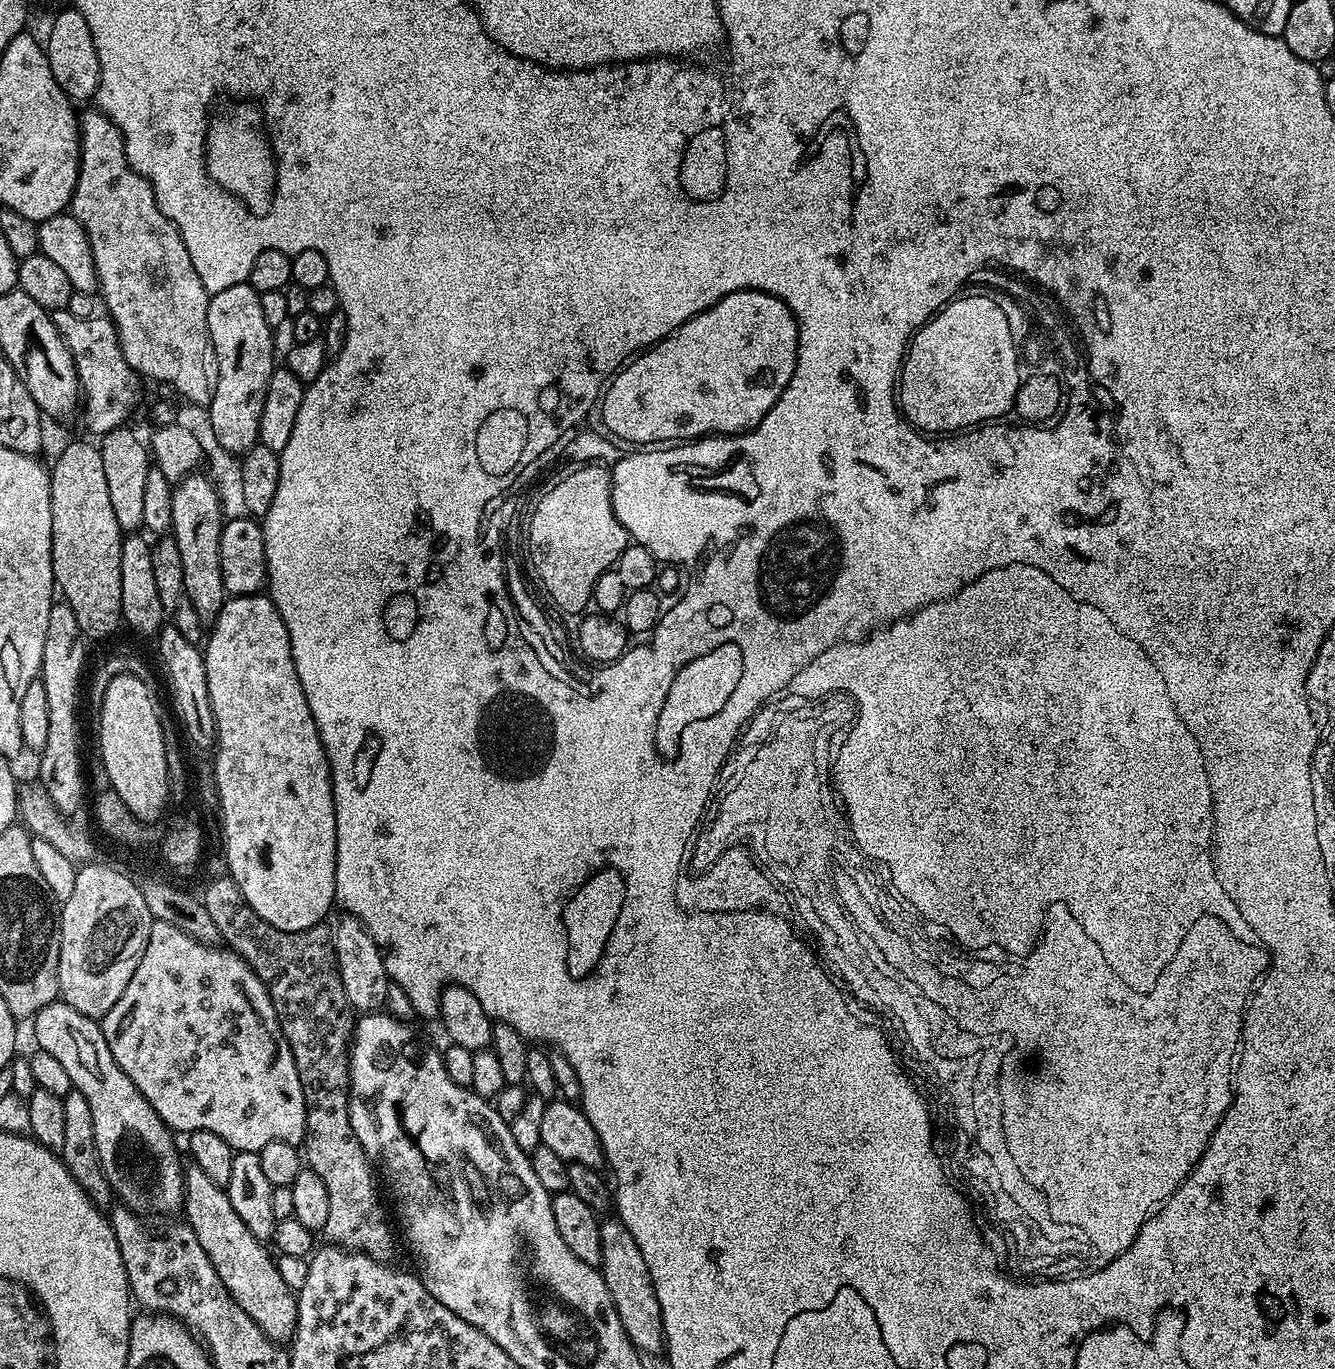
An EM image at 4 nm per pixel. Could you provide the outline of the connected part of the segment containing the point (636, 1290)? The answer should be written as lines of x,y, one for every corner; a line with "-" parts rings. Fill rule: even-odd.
608,1218
600,1220
602,1262
598,1271
606,1282
606,1290
610,1290
614,1310
618,1310
618,1319
622,1321
622,1330
626,1330
637,1352
659,1353
664,1347
664,1327
658,1296
654,1294
654,1282
646,1266
646,1258
642,1258
642,1250
638,1250
638,1242
634,1242
634,1234
626,1230
626,1226
619,1218
606,1219

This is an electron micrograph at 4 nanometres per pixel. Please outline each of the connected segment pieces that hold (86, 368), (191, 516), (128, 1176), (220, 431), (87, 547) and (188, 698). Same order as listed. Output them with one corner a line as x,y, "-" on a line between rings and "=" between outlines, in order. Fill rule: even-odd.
59,308
51,313
51,318
58,326
60,337
70,350
76,374
80,379
85,426
96,438
121,427
127,421
124,419
131,414
132,407
140,396
142,380
126,362
116,327
113,326
111,319
104,314
90,318
74,318
74,314
70,314
67,308
=
189,474
172,489
172,531
171,539
175,540
182,553
182,578
184,579
184,595
198,610
198,618
205,622
214,622
222,610
226,599
224,591
224,575
220,561
220,536
224,532
226,519
220,508
220,498
212,480
207,475
=
57,1002
54,1004
47,1004
43,1010
37,1014
31,1021
30,1027
32,1032
36,1035
35,1047
39,1051
51,1054
51,1056
62,1062
62,1066
66,1069
66,1075
70,1078
73,1089
82,1094
82,1098
86,1098
86,1102
90,1102
90,1115
94,1117
94,1142
98,1146
98,1158
100,1159
100,1165
102,1170
106,1174
108,1179
108,1185
112,1187
113,1197
123,1207
130,1209
132,1212
138,1212
141,1214
152,1214
148,1212
176,1212
179,1213
184,1206
184,1169
185,1165
180,1164
180,1156
176,1153
176,1144
174,1139
174,1133
172,1129
164,1125
164,1119
161,1118
156,1111
154,1106
150,1106
150,1102
146,1102
146,1098
138,1090
138,1086
134,1086
134,1082
130,1082
130,1078
122,1070
122,1066
118,1066
118,1062
114,1062
114,1054
110,1054
110,1046
106,1042
104,1037
104,1029
95,1020
91,1020
86,1014
78,1014
78,1010
74,1010
74,1006
63,1002
=
247,282
238,286
229,286
228,289
221,292
211,293
208,298
206,322
208,323
210,342
214,346
214,354
218,358
218,386
214,390
212,401
206,405
210,423
214,428
215,437
226,451
233,454
245,454
255,448
260,439
262,406
274,367
274,361
272,361
274,330
262,315
260,293
252,289
252,285
=
84,440
66,445
50,475
52,579
59,595
64,595
63,603
74,610
81,633
89,641
104,640
122,624
122,533
110,506
99,447
=
166,622
157,632
156,642
160,658
168,670
169,690
172,704
182,716
189,740
198,748
211,749
216,741
216,720
210,706
209,687
206,686
206,668
203,651
182,636
176,624

